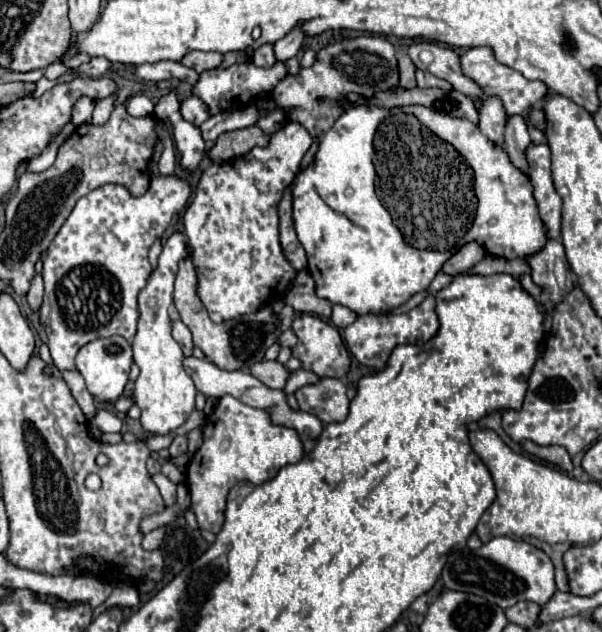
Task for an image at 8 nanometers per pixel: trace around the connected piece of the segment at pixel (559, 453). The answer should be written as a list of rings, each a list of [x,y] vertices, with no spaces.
[[[526,440],[526,442],[522,444],[522,448],[524,448],[528,454],[532,454],[532,456],[544,460],[544,462],[556,464],[558,468],[562,468],[562,470],[566,470],[566,472],[572,472],[572,460],[570,460],[566,448],[562,448],[562,446],[540,446],[540,444],[534,444],[534,442]]]

